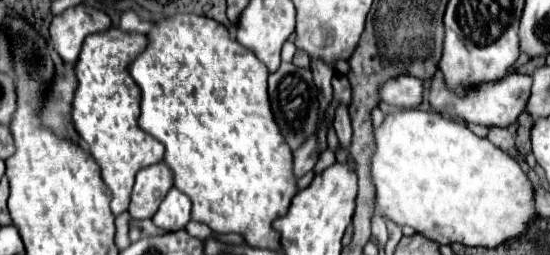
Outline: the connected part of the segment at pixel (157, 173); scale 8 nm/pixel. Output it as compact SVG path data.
M164 163L150 165L136 175L132 201L128 207L130 217L134 219L150 219L166 193L172 187L172 171Z

